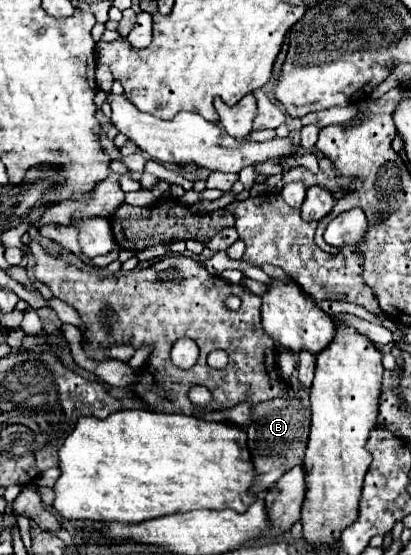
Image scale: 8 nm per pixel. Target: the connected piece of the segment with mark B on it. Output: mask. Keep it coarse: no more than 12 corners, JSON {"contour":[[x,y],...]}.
{"contour":[[283,395],[251,405],[253,493],[303,463],[311,411]]}

